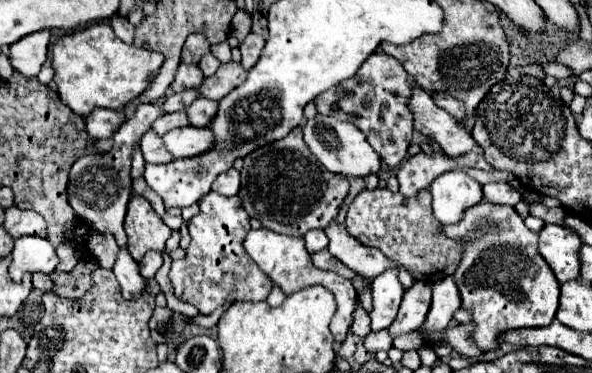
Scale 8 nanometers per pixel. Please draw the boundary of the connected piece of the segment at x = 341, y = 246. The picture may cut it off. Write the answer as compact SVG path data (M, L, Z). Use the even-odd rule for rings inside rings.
M333 221L325 229L325 235L329 239L327 249L331 251L331 255L363 277L375 279L385 269L395 267L395 263L389 261L379 249L359 245L359 241L355 241L355 237L351 237L351 233L347 233L347 227L339 225L337 221Z

